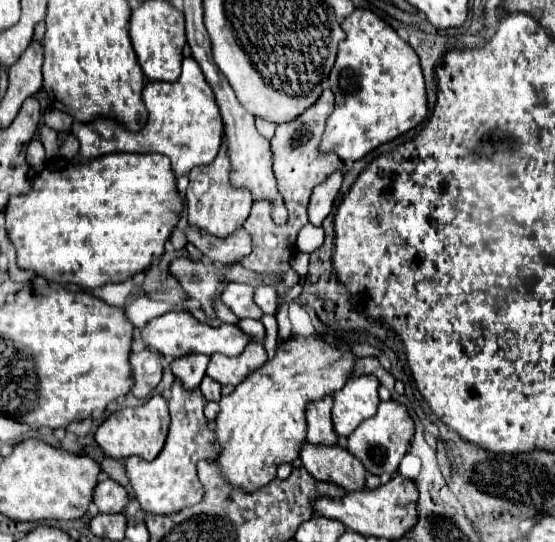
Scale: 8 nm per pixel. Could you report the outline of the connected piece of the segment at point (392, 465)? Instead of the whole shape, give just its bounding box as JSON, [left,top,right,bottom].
[347,401,415,475]

